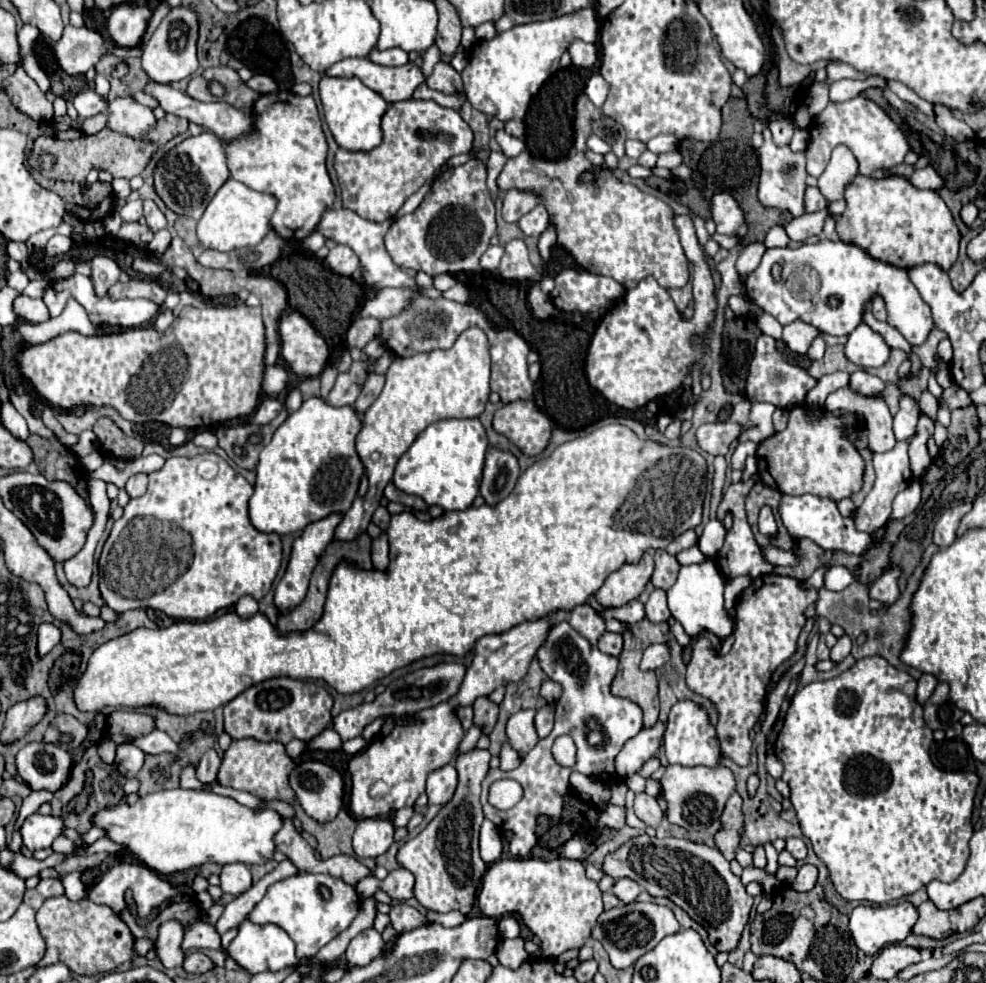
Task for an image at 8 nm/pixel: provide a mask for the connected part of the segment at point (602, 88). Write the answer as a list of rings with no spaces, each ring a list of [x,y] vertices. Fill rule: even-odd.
[[[594,73],[588,83],[586,83],[586,95],[590,97],[590,101],[600,109],[602,103],[606,101],[606,95],[608,95],[608,85],[604,81],[604,77],[600,73]]]

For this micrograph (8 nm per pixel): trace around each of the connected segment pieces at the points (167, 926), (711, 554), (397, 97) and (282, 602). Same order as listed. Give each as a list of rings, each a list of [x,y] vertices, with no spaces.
[[[166,921],[158,929],[156,937],[156,953],[162,959],[164,967],[178,967],[184,961],[182,953],[182,939],[184,939],[184,925],[180,921]]]
[[[712,519],[712,521],[704,527],[704,533],[702,533],[700,539],[698,539],[700,551],[702,551],[708,559],[714,559],[714,557],[718,555],[718,551],[722,549],[724,535],[726,535],[724,523],[718,521],[718,519]]]
[[[342,59],[326,71],[332,77],[358,77],[366,87],[380,93],[388,103],[398,103],[412,99],[412,93],[418,85],[424,83],[422,71],[414,63],[402,67],[384,67],[376,65],[370,59]]]
[[[332,513],[330,517],[324,517],[322,521],[314,521],[314,523],[306,525],[302,535],[296,537],[296,541],[292,545],[292,555],[290,555],[286,573],[280,579],[280,583],[276,585],[276,593],[274,593],[274,603],[276,603],[278,611],[286,613],[286,611],[294,609],[298,603],[302,603],[302,597],[306,595],[306,589],[308,589],[308,583],[310,583],[310,575],[314,571],[314,565],[318,563],[318,557],[322,555],[326,545],[334,539],[334,531],[336,531],[338,523],[342,521],[342,517],[344,517],[344,513]]]

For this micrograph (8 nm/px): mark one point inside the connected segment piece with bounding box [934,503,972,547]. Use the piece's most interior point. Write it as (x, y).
(945, 531)

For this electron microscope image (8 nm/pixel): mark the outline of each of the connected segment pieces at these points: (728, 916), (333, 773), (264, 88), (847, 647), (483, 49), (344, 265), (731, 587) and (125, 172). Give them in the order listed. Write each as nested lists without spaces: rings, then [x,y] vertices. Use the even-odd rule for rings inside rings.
[[[644,833],[628,839],[616,851],[608,853],[604,857],[602,871],[612,879],[628,877],[636,881],[652,897],[672,899],[694,921],[704,925],[710,935],[710,943],[718,951],[736,949],[754,899],[746,893],[740,877],[730,871],[730,863],[718,849],[676,837],[656,839]]]
[[[302,761],[288,777],[296,801],[320,823],[332,821],[342,807],[344,783],[336,769],[320,761]]]
[[[252,75],[248,81],[244,81],[244,85],[248,85],[250,89],[254,89],[258,93],[272,93],[278,89],[276,81],[266,77],[266,75]]]
[[[845,634],[844,636],[839,638],[834,647],[831,648],[830,658],[832,661],[839,663],[850,654],[851,649],[852,649],[852,641]]]
[[[586,7],[574,15],[562,15],[550,21],[536,21],[516,25],[504,33],[498,33],[490,41],[478,41],[472,47],[470,63],[462,71],[464,91],[474,109],[484,115],[498,117],[500,121],[523,120],[530,99],[538,93],[542,83],[560,69],[560,55],[574,39],[596,43],[598,21],[592,7]]]
[[[336,245],[334,249],[330,249],[324,263],[330,269],[334,269],[334,273],[344,275],[344,277],[352,277],[360,267],[360,261],[358,261],[356,253],[348,245]]]
[[[736,577],[736,579],[730,579],[726,583],[724,591],[724,607],[728,613],[734,609],[734,601],[738,599],[738,595],[742,593],[742,589],[746,589],[748,585],[752,583],[750,577]]]
[[[164,115],[162,119],[156,121],[156,125],[149,130],[146,141],[135,140],[130,137],[124,137],[120,133],[112,133],[112,129],[102,129],[94,135],[82,135],[78,139],[72,141],[62,141],[58,137],[38,137],[34,139],[34,147],[28,155],[28,163],[30,167],[38,169],[38,157],[40,153],[48,151],[52,155],[56,155],[56,165],[50,171],[42,171],[44,177],[48,179],[60,179],[60,181],[74,181],[74,183],[84,183],[86,175],[90,169],[98,169],[98,171],[108,171],[114,179],[116,177],[124,177],[124,179],[132,179],[134,175],[140,175],[142,169],[146,167],[148,159],[154,154],[154,151],[160,145],[166,144],[172,137],[184,133],[188,129],[188,121],[176,115]]]

